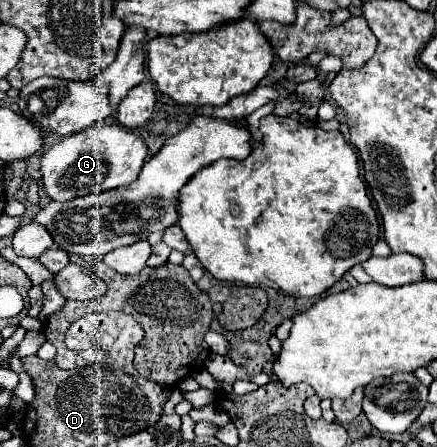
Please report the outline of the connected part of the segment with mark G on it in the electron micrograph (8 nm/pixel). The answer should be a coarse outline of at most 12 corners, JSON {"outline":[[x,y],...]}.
{"outline":[[93,125],[41,155],[49,199],[131,185],[149,147]]}

